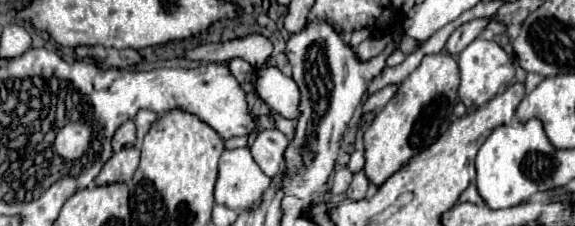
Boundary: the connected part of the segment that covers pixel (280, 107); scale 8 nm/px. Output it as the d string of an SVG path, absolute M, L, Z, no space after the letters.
M264 66L256 72L256 92L258 96L284 118L298 116L298 86L292 78L284 76L274 66Z

